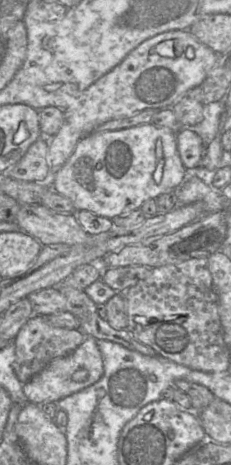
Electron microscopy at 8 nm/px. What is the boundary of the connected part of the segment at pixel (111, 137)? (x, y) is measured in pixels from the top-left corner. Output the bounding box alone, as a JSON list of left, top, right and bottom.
[49,123,187,219]

